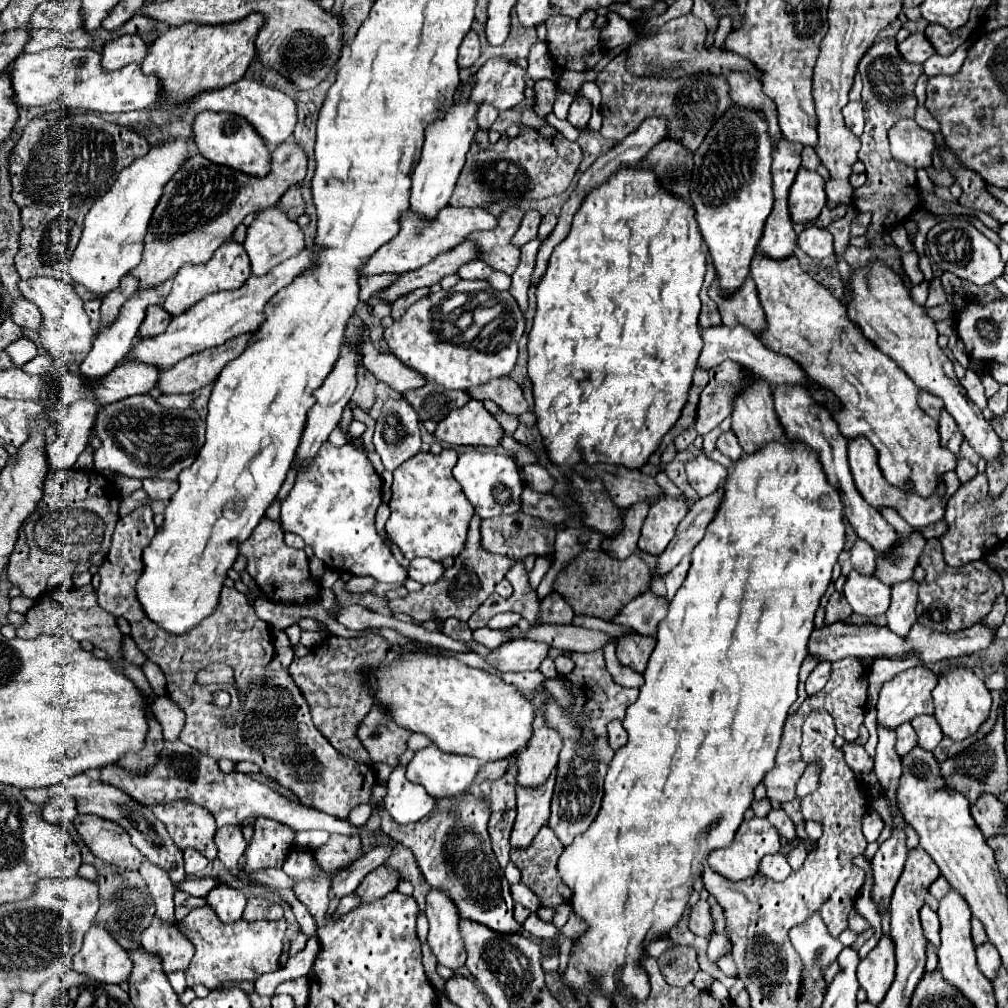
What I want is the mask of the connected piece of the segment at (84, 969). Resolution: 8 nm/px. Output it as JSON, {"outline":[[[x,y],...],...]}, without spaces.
{"outline":[[[93,925],[83,939],[83,947],[81,951],[75,955],[75,971],[77,973],[85,973],[91,979],[99,981],[99,983],[123,983],[127,979],[127,975],[131,973],[131,959],[125,953],[125,949],[101,927]]]}

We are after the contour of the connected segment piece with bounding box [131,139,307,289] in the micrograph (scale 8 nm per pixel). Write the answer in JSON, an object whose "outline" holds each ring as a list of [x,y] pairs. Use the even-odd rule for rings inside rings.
{"outline":[[[287,139],[273,149],[273,169],[267,177],[249,177],[231,167],[215,165],[201,155],[193,155],[175,179],[167,183],[163,199],[159,199],[151,227],[147,231],[141,263],[131,269],[139,277],[139,289],[161,287],[163,281],[187,263],[205,263],[215,249],[231,239],[235,227],[249,215],[279,203],[281,195],[295,183],[301,183],[307,173],[307,153],[297,139]]]}

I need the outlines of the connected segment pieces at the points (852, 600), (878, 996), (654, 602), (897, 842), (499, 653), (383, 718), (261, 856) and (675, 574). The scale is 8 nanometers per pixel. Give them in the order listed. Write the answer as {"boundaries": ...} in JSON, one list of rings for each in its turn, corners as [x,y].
{"boundaries":[[[[853,569],[847,575],[843,593],[857,615],[877,617],[877,615],[883,615],[889,607],[889,601],[891,601],[889,589],[891,587],[881,583],[877,577],[863,575]]],[[[881,937],[879,945],[859,963],[857,979],[869,1003],[877,1005],[885,997],[895,979],[895,947],[891,947],[891,937]]],[[[647,591],[637,599],[629,601],[627,607],[623,607],[611,619],[611,623],[629,625],[629,627],[635,627],[641,635],[655,637],[657,625],[665,615],[667,615],[667,599],[659,599],[651,591]]],[[[893,829],[891,837],[879,845],[879,851],[873,857],[873,875],[875,875],[875,885],[873,885],[873,901],[877,907],[883,907],[891,899],[891,891],[903,871],[907,857],[907,847],[905,847],[905,831],[903,829]]],[[[513,639],[505,643],[499,649],[493,649],[487,657],[487,663],[491,663],[499,671],[537,671],[541,661],[549,655],[547,643],[537,643],[531,639]]],[[[373,707],[373,711],[361,721],[357,729],[357,737],[369,753],[371,763],[387,763],[391,767],[397,765],[397,755],[407,749],[407,739],[411,731],[399,729],[399,725],[389,719],[389,715],[381,707]]],[[[259,819],[253,823],[253,841],[249,849],[245,851],[247,855],[247,871],[255,873],[265,867],[281,867],[287,859],[287,851],[293,845],[293,829],[287,825],[281,825],[277,821],[269,819]]],[[[685,557],[685,559],[667,575],[665,585],[667,585],[667,599],[669,599],[669,601],[675,597],[677,589],[679,589],[681,583],[685,581],[685,575],[687,575],[687,571],[689,571],[689,563],[691,563],[689,557]]]]}

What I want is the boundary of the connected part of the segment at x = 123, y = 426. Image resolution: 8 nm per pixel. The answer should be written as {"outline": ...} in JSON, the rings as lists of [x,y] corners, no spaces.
{"outline":[[[133,395],[127,399],[121,399],[117,403],[107,403],[99,409],[95,417],[95,425],[91,433],[101,441],[101,445],[93,451],[93,465],[99,473],[103,471],[113,471],[125,477],[157,477],[157,479],[167,479],[175,481],[179,473],[191,465],[193,459],[197,459],[203,443],[205,443],[205,421],[197,415],[193,409],[175,409],[175,407],[163,407],[153,399],[151,395]]]}

